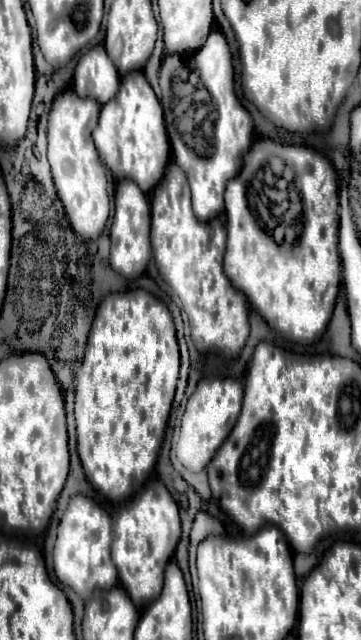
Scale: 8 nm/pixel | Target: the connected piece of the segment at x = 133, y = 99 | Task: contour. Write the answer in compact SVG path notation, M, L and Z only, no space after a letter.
M130 72L120 82L118 96L102 106L98 126L92 134L100 160L116 180L132 180L144 194L154 190L170 160L170 142L164 126L162 104L142 72Z

